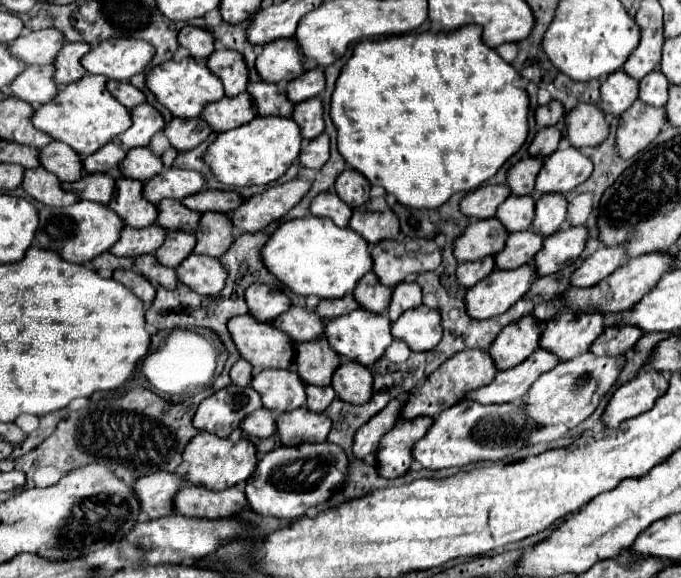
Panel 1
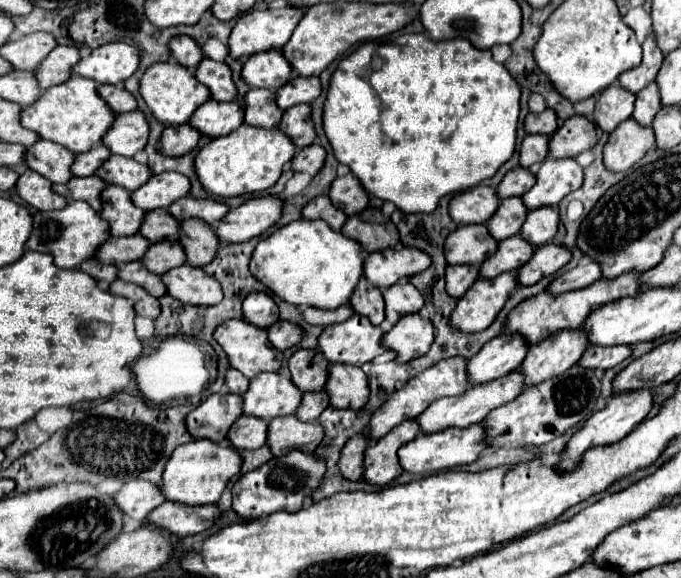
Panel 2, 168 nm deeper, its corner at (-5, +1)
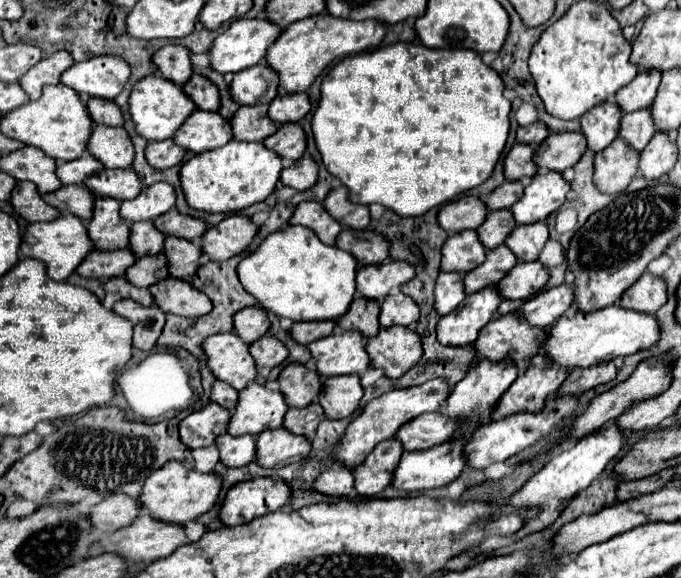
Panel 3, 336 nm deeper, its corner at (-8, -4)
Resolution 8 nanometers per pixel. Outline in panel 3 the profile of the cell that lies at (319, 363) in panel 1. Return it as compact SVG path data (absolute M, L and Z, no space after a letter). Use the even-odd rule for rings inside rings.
M287 364L279 374L279 384L287 404L295 408L309 406L317 400L323 382L317 370L309 370L305 364Z

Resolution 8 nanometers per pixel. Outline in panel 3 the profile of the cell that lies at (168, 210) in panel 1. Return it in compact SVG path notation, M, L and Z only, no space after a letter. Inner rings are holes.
M151 220L133 222L131 224L131 244L129 248L135 252L137 258L145 254L159 254L163 250L165 236L155 228Z

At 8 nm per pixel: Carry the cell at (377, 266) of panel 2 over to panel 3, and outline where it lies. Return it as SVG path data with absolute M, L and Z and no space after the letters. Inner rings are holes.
M401 260L369 264L357 270L357 292L371 300L383 300L391 288L409 282L415 276L415 266Z

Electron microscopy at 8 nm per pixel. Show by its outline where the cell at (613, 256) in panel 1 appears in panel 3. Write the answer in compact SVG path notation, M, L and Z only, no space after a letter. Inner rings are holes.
M561 284L531 296L519 308L519 312L525 314L525 318L533 326L549 326L555 320L559 320L559 316L563 316L563 312L573 304L573 300L575 300L575 286Z

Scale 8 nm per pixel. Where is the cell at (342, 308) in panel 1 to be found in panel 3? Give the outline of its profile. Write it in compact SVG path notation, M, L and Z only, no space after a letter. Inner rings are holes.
M313 320L313 322L295 322L291 328L291 336L299 344L311 344L313 340L325 338L333 334L335 330L335 320Z

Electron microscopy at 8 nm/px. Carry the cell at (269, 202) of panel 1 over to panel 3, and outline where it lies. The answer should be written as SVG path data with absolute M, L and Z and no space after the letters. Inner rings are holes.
M233 214L207 230L201 248L211 260L223 262L241 254L257 234L259 226L249 216Z

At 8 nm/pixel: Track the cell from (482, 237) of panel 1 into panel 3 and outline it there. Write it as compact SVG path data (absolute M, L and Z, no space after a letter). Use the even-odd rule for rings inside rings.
M463 230L451 234L445 240L441 254L443 272L469 272L483 264L483 260L487 258L487 248L483 248L475 230Z

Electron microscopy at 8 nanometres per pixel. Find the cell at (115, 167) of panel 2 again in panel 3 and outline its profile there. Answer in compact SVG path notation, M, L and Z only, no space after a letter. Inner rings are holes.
M133 168L103 170L83 182L95 196L109 196L115 200L131 200L143 190L143 180Z

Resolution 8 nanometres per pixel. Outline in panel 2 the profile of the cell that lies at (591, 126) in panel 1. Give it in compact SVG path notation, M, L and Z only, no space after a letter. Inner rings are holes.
M570 117L564 121L562 129L558 129L548 141L548 155L554 159L576 157L578 153L594 147L598 141L596 127L586 117Z

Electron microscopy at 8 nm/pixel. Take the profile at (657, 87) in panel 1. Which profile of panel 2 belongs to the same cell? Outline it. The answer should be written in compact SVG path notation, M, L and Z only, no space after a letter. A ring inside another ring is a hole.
M650 83L644 91L636 95L632 119L642 127L650 127L658 109L660 109L660 93L658 93L656 83Z

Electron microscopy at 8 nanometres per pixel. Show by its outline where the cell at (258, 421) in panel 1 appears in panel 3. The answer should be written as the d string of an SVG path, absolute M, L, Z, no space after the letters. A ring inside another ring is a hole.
M221 434L215 440L215 446L221 452L221 462L225 466L247 466L255 460L255 436L229 436Z

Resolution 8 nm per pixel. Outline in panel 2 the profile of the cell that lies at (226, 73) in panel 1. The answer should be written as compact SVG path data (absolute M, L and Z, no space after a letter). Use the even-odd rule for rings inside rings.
M202 59L196 69L196 79L204 83L210 91L210 99L232 101L236 97L236 87L232 83L230 67L226 63L216 63L212 59Z

